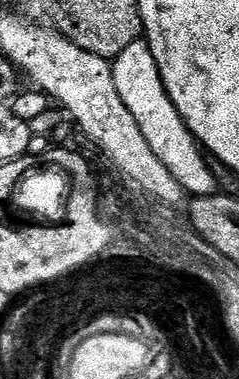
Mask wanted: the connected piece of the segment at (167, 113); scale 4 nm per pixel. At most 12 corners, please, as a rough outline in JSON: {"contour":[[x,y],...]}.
{"contour":[[150,44],[114,58],[117,93],[156,158],[196,198],[220,189]]}

